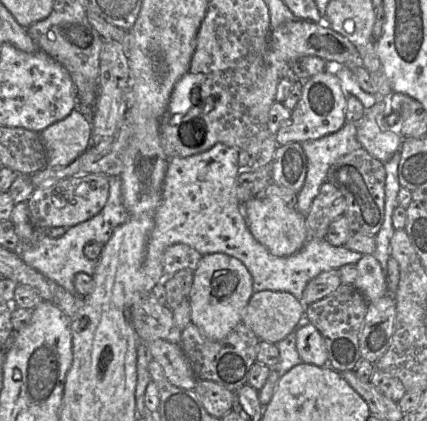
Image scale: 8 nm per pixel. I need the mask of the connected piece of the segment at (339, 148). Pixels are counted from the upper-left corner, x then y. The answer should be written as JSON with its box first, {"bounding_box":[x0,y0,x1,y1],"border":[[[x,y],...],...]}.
{"bounding_box":[295,122,361,217],"border":[[[345,122],[336,132],[301,143],[307,158],[307,175],[295,209],[305,217],[326,181],[329,168],[342,156],[361,147],[357,140],[358,123]]]}

